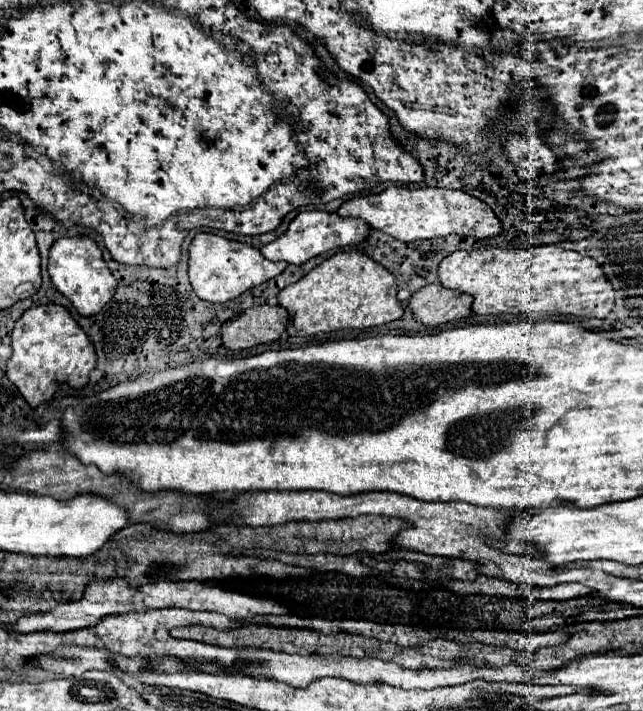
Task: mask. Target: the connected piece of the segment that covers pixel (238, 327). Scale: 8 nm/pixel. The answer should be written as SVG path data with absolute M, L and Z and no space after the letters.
M257 305L239 317L223 323L221 339L227 349L247 349L259 343L277 341L285 331L289 313L281 305Z

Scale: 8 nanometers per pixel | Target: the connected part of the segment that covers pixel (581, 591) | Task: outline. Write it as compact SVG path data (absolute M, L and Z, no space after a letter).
M565 583L565 585L557 585L553 589L543 589L543 597L547 597L547 599L571 599L571 597L581 597L587 593L589 593L589 589L581 587L577 583Z

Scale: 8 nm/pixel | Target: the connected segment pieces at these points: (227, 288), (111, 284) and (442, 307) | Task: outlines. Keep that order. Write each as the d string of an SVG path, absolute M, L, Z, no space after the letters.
M197 233L189 245L189 281L199 299L211 303L225 303L233 297L239 297L247 289L273 279L285 267L285 261L269 261L259 253L259 249L213 233Z
M75 235L75 237L61 237L49 249L49 275L55 281L57 291L61 291L77 309L79 315L95 315L103 309L103 305L113 297L117 291L117 279L109 271L107 263L103 261L103 253L97 247L93 237Z
M441 283L425 285L413 293L409 307L417 321L427 327L437 327L471 315L473 297L461 291L445 289Z

